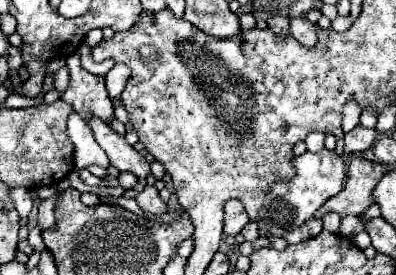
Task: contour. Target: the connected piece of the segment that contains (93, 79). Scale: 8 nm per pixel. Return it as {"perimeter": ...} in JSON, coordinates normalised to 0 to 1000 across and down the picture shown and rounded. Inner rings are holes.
{"perimeter":[[[177,196],[167,211],[167,247],[177,255],[177,305],[157,342],[157,364],[182,378],[212,436],[222,436],[227,422],[247,422],[253,436],[278,444],[278,429],[288,422],[288,393],[268,335],[263,284],[217,262],[202,240],[197,196]]]}

